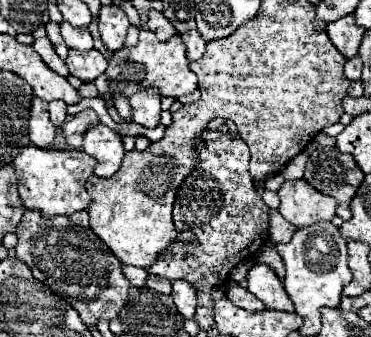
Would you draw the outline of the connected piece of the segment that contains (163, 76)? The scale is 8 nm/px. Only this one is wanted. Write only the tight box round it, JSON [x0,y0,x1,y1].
[106,30,196,98]

